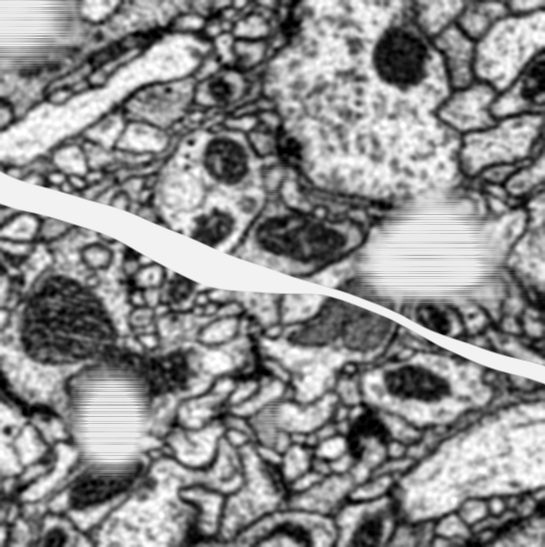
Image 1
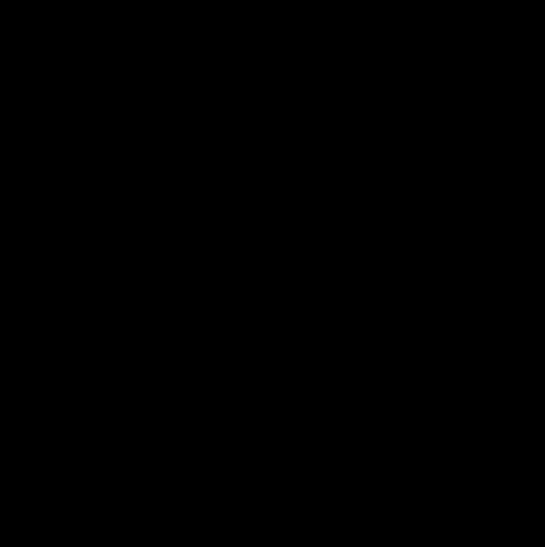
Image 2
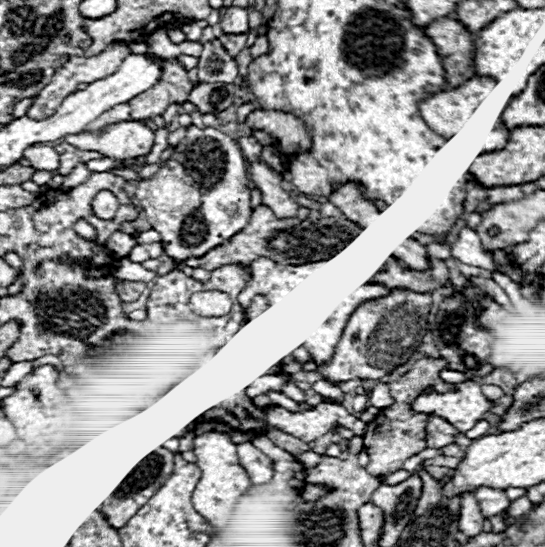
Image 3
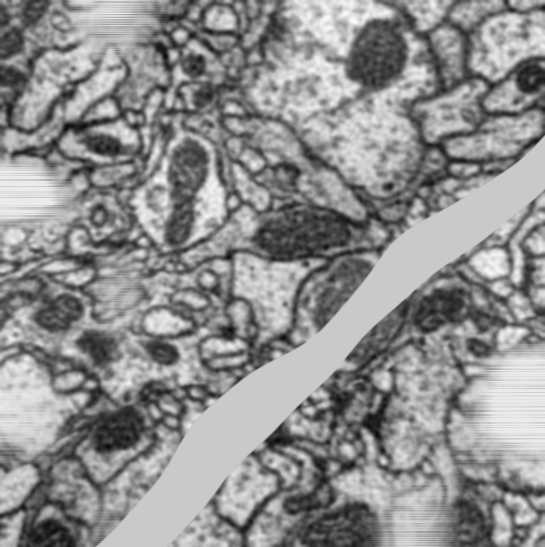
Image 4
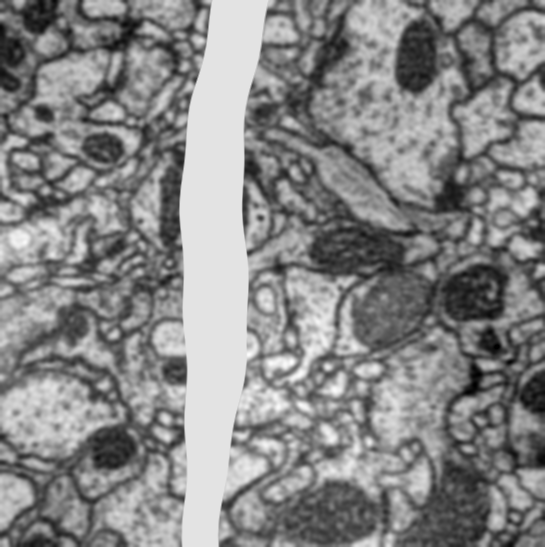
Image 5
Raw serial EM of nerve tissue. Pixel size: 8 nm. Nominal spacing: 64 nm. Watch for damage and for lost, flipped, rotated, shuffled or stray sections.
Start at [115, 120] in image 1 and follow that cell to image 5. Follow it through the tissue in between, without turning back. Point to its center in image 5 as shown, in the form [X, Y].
[109, 112]

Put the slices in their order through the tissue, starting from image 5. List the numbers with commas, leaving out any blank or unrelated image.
5, 4, 3, 1

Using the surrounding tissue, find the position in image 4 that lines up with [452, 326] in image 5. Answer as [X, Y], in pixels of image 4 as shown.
[422, 339]

